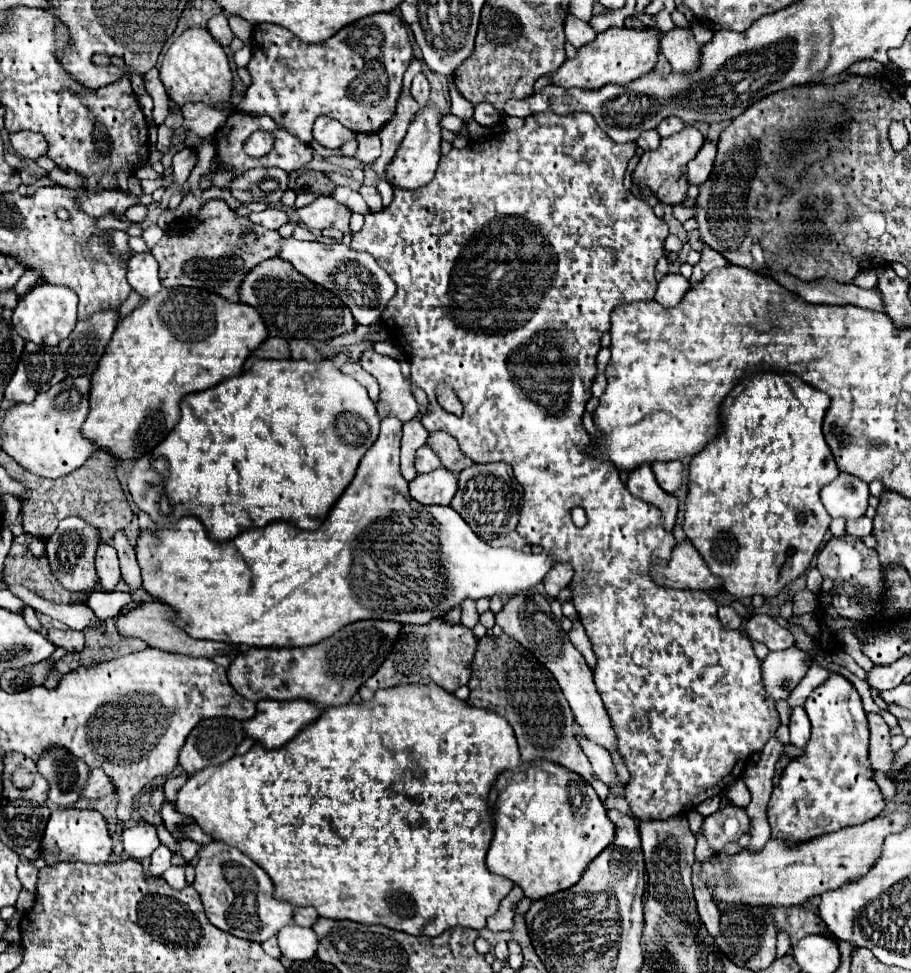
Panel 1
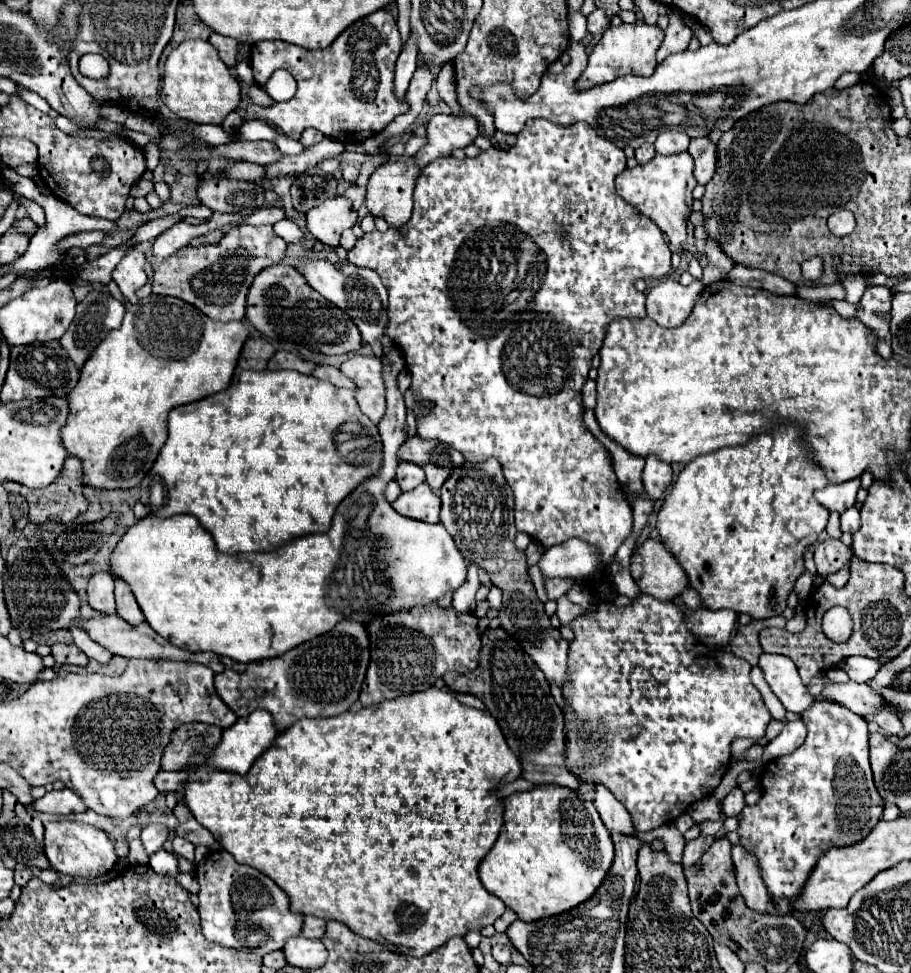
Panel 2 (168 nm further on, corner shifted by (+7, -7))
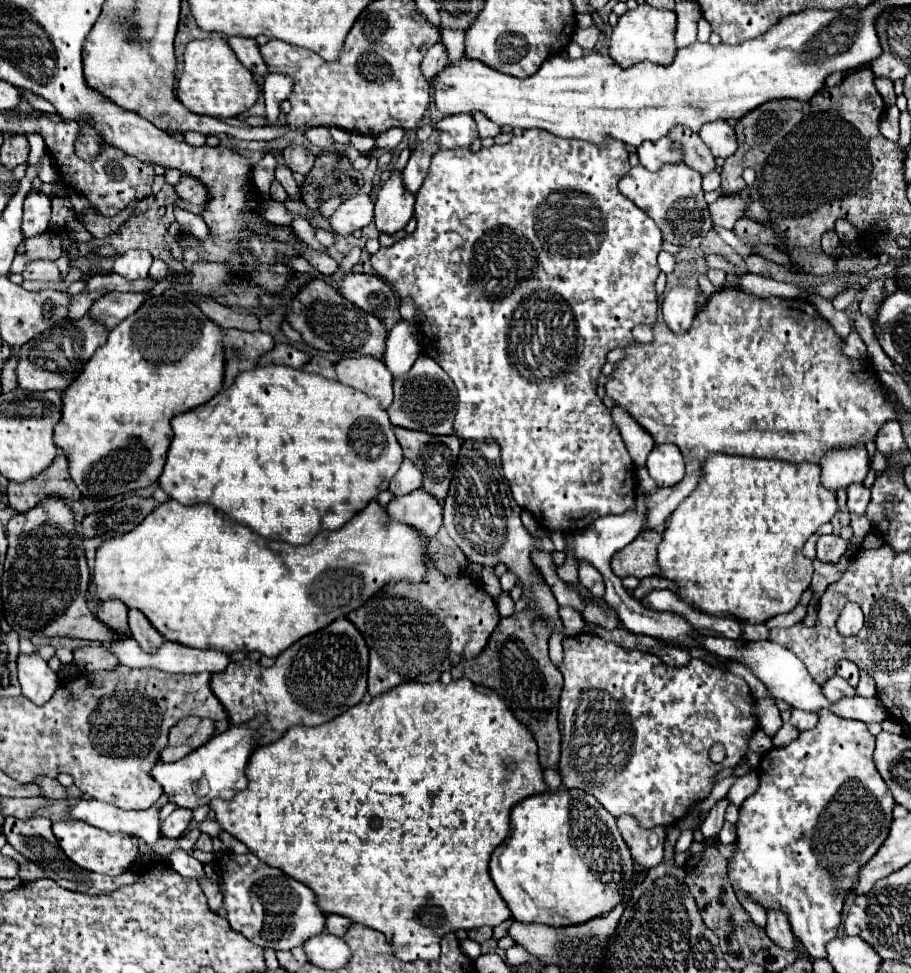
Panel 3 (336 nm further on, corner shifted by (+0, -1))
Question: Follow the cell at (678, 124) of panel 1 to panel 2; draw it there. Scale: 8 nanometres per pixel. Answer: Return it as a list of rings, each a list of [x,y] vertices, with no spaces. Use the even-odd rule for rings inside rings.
[[[664,131],[656,139],[656,151],[662,155],[676,155],[680,151],[686,151],[690,143],[690,137],[684,131]]]

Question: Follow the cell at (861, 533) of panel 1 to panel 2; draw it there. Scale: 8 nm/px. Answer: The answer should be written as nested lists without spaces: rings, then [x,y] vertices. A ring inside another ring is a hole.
[[[850,507],[840,517],[842,517],[842,531],[844,533],[856,533],[860,529],[860,511],[856,507]]]

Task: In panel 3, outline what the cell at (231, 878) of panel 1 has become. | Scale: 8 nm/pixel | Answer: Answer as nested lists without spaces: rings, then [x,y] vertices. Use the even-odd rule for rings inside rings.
[[[225,853],[219,859],[223,879],[223,909],[233,931],[247,937],[263,949],[287,951],[301,947],[307,937],[323,931],[325,915],[317,909],[315,893],[303,883],[287,877],[283,871],[259,861],[253,853]]]

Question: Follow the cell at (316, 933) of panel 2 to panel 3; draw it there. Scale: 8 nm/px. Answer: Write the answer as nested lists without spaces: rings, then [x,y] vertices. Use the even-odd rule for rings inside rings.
[[[327,915],[325,919],[327,919],[325,931],[331,935],[337,935],[337,937],[341,937],[343,931],[347,931],[347,927],[351,925],[351,921],[347,917],[341,917],[341,915]]]

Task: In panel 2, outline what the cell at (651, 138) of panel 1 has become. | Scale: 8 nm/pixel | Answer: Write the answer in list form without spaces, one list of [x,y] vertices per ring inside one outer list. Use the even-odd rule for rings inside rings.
[[[644,143],[644,145],[640,145],[640,147],[636,149],[636,161],[638,161],[638,163],[648,163],[648,161],[654,159],[654,155],[656,155],[654,145]]]

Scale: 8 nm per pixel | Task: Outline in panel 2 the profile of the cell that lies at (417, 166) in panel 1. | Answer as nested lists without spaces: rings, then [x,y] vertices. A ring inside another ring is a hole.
[[[406,157],[400,161],[388,161],[380,165],[370,181],[368,181],[368,191],[366,191],[366,207],[372,217],[382,217],[390,227],[402,227],[408,223],[410,213],[412,213],[412,193],[416,179],[420,175],[418,165],[414,163],[414,157]]]

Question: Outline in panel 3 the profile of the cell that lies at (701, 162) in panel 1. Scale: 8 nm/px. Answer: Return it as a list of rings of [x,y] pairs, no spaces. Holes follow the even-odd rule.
[[[717,121],[717,123],[707,123],[701,127],[699,137],[703,143],[709,147],[711,155],[717,159],[727,159],[729,155],[735,153],[737,141],[735,141],[735,131],[727,121]]]

